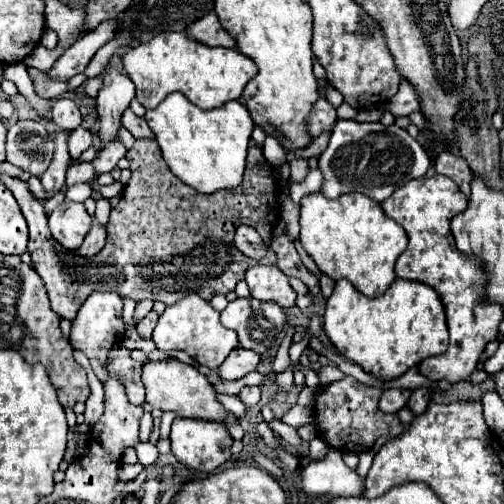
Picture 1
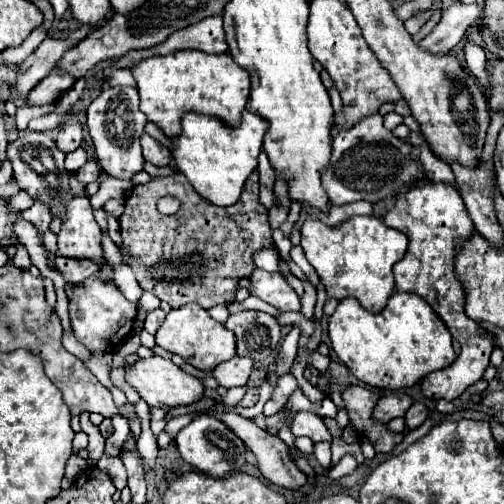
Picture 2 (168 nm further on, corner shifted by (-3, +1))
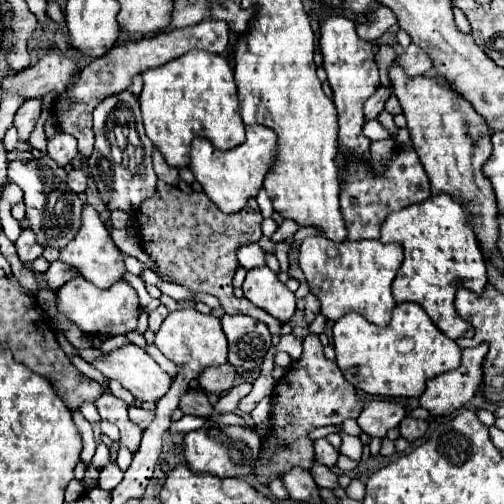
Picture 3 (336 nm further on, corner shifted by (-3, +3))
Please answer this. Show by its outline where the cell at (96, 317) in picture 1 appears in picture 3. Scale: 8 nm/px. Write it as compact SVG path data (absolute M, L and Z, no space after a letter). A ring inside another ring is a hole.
M82 276L72 278L70 282L66 282L60 290L58 290L58 298L56 298L58 310L62 314L66 314L82 332L90 334L90 336L102 336L102 334L126 334L132 332L138 324L138 316L140 316L140 306L138 306L138 294L136 290L120 280L116 284L112 284L110 288L102 290L98 286L94 286L92 282L88 282Z

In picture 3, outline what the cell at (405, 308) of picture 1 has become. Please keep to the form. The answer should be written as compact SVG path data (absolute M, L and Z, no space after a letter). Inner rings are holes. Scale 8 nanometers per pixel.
M416 302L396 304L386 328L368 322L358 312L344 314L344 318L334 322L332 340L336 364L346 380L374 396L420 396L428 378L454 370L460 364L460 346L432 324L430 316ZM402 344L408 344L408 348L402 350Z

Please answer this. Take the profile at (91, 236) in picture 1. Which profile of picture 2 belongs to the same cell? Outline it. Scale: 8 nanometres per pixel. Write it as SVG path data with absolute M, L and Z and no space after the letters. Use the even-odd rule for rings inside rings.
M56 256L56 268L62 274L64 282L72 282L72 284L80 284L86 278L98 274L98 268L92 260L68 260L64 256Z

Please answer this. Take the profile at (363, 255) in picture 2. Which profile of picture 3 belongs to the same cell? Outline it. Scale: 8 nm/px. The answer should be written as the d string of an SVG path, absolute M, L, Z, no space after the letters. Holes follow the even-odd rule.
M308 236L300 244L300 268L310 292L316 294L322 304L320 312L332 322L346 312L358 312L372 324L386 326L396 304L390 284L400 264L402 248L398 244L382 244L380 240L332 242L324 236Z

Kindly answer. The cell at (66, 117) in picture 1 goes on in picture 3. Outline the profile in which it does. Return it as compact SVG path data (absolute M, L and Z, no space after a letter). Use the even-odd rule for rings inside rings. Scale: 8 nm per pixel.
M58 132L54 138L48 140L48 150L46 152L50 154L52 160L56 160L56 164L66 166L78 154L76 138L66 134L66 132Z

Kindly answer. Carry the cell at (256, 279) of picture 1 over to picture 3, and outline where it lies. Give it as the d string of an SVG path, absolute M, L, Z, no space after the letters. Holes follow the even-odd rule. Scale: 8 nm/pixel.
M252 268L244 280L244 296L258 308L264 308L280 322L288 322L296 312L296 296L278 280L278 276L268 268Z

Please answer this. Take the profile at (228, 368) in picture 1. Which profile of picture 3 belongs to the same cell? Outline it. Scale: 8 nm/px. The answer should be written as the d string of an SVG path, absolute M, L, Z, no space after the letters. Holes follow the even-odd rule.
M230 362L222 364L222 366L214 366L214 368L206 368L198 382L206 392L216 392L216 394L224 394L234 386L234 378L236 378L236 366L232 366Z

